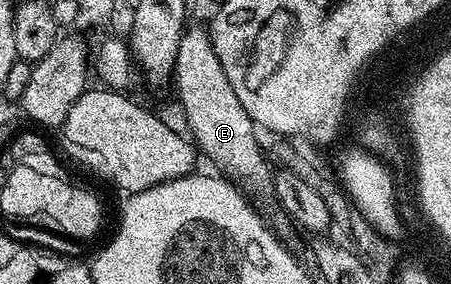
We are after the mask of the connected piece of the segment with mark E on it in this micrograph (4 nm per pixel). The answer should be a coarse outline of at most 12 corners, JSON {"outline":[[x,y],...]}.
{"outline":[[204,25],[182,33],[173,86],[200,153],[270,185],[256,125]]}

